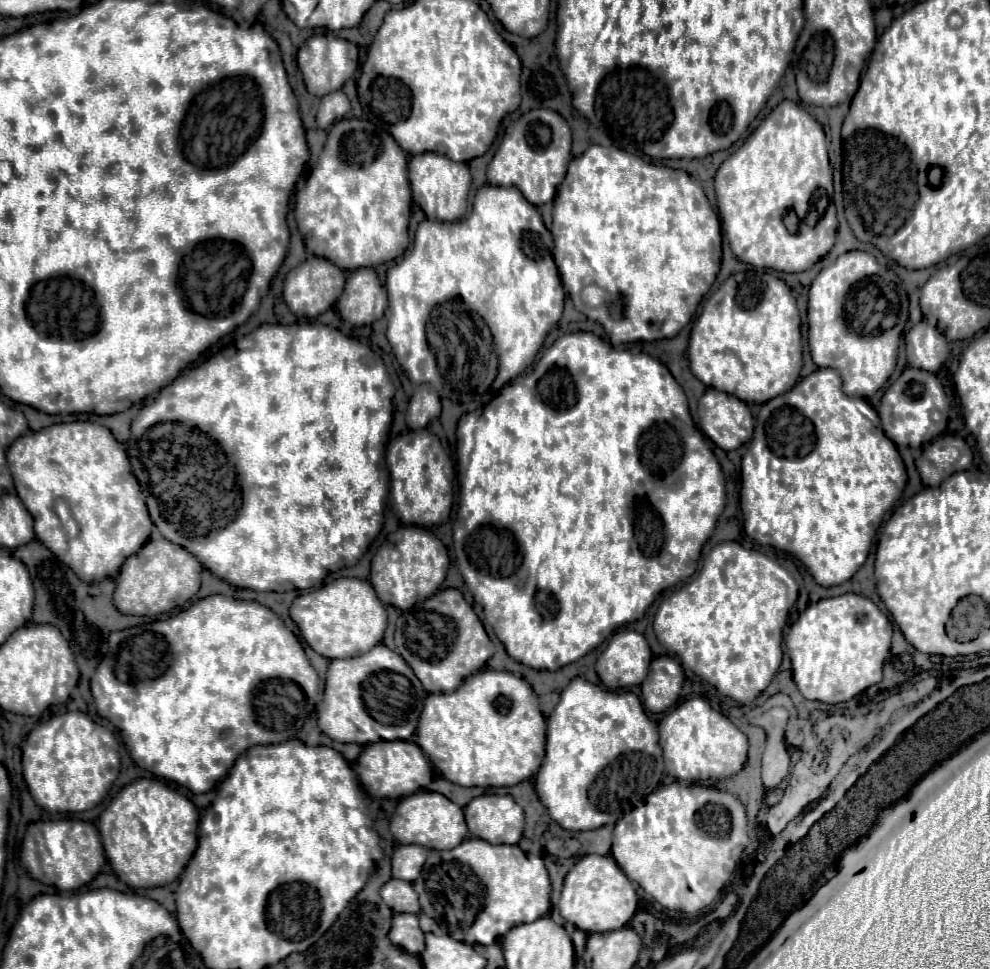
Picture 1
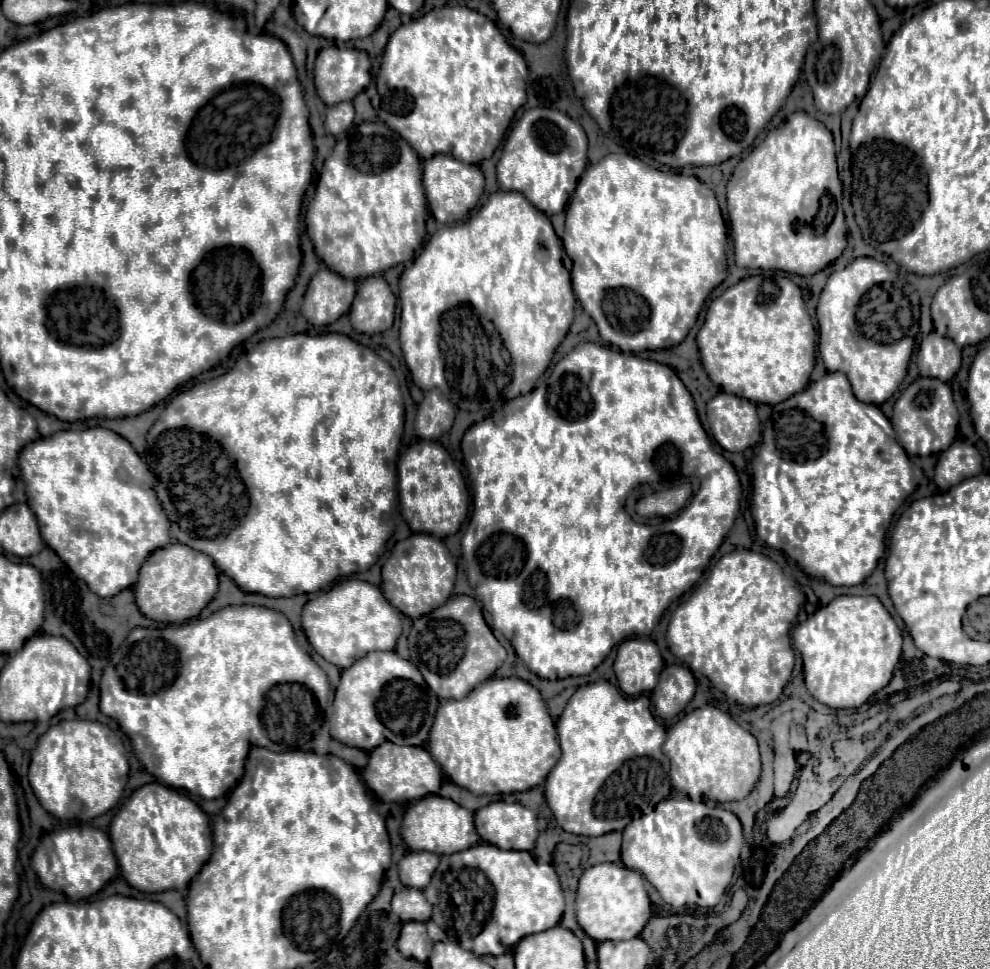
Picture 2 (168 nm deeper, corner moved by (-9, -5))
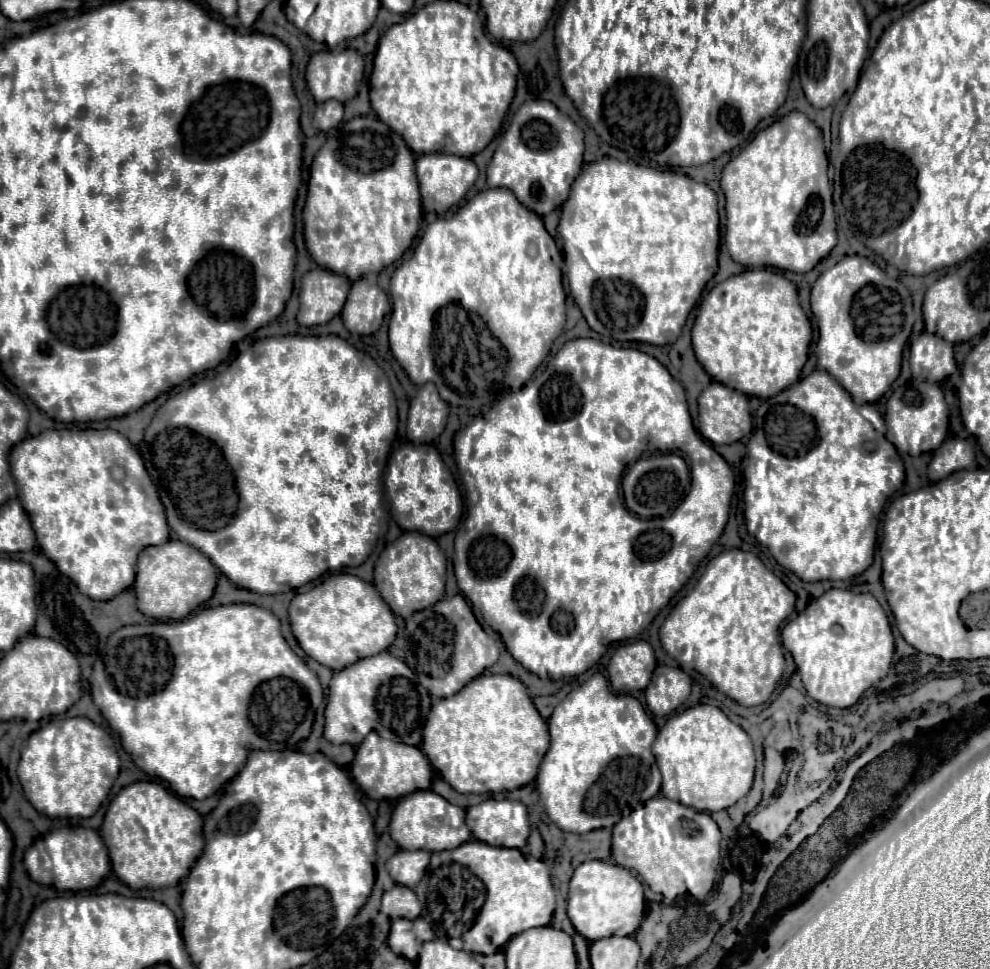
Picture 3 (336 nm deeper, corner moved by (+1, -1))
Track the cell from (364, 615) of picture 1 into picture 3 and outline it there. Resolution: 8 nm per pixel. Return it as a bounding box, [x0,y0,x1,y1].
[290,572,396,671]

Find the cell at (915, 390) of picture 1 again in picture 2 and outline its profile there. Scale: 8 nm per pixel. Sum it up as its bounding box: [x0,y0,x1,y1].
[892,379,958,457]

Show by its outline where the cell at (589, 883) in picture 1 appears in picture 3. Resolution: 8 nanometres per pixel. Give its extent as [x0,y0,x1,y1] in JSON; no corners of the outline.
[568,861,644,941]

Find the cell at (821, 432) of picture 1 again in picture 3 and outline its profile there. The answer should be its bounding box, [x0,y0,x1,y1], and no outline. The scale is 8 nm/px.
[742,369,905,581]

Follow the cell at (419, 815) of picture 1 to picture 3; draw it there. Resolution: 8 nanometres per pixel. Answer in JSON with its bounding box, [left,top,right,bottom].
[390,791,470,851]

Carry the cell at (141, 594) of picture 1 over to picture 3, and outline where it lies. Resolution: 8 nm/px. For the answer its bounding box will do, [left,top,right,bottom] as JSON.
[136,539,216,619]

